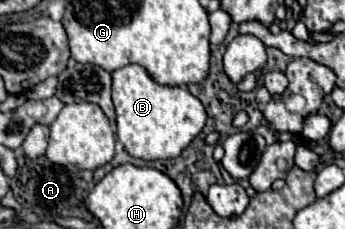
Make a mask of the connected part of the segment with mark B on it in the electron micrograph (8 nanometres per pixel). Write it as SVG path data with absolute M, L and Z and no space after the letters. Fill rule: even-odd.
M128 64L112 72L112 100L116 106L116 136L130 156L142 160L176 158L202 132L206 124L204 104L180 86L162 86L138 66Z

